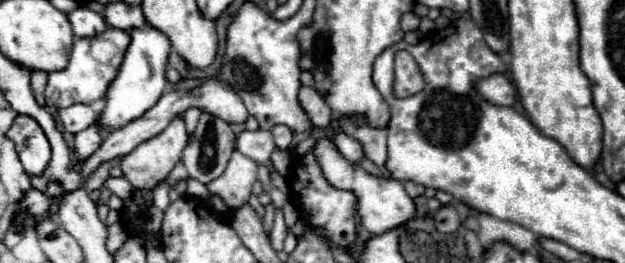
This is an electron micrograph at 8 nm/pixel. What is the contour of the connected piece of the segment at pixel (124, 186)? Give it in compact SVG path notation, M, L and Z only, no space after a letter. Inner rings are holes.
M108 177L108 179L104 181L104 189L110 189L114 195L118 195L118 197L122 199L122 197L130 197L134 187L132 187L130 181L124 179L124 177Z

